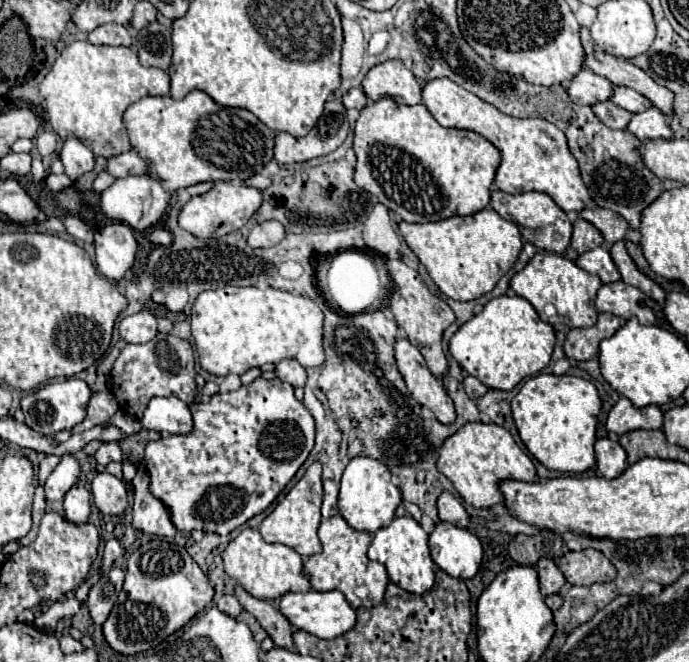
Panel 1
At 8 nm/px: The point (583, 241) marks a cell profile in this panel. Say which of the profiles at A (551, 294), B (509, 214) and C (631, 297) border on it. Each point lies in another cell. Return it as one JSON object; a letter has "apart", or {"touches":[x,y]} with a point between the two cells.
{"A":{"touches":[569,258]},"B":{"touches":[571,236]},"C":"apart"}

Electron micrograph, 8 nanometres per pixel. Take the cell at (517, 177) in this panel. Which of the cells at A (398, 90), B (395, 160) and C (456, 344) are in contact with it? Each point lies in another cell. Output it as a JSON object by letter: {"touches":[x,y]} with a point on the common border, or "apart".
{"A":{"touches":[421,93]},"B":{"touches":[473,132]},"C":"apart"}

